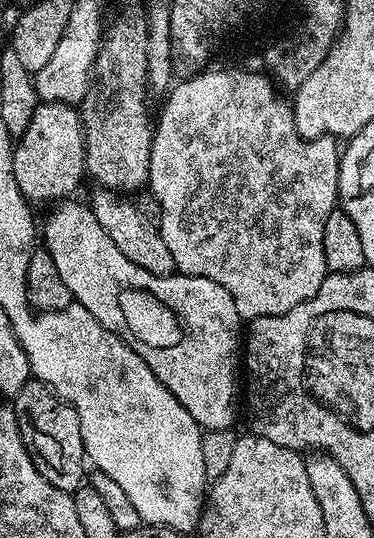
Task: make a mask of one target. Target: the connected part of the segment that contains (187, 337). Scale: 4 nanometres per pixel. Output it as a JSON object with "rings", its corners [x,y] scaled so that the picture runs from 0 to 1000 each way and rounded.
{"rings":[[[163,374],[131,390],[139,394],[131,396],[128,409],[112,414],[112,459],[115,465],[134,470],[144,494],[155,498],[155,507],[166,513],[166,522],[176,522],[176,537],[187,537],[195,558],[227,571],[249,586],[251,597],[262,597],[283,612],[294,612],[294,619],[305,619],[326,636],[348,641],[348,649],[358,649],[358,656],[369,656],[369,664],[380,664],[380,671],[390,671],[390,678],[401,678],[412,701],[422,701],[422,708],[433,708],[433,716],[444,716],[444,723],[455,723],[455,730],[465,730],[465,738],[476,738],[476,745],[497,760],[497,768],[508,768],[508,775],[519,775],[519,783],[537,797],[545,801],[612,799],[623,792],[618,786],[631,779],[631,740],[639,734],[644,740],[647,734],[647,595],[626,567],[626,552],[615,552],[615,545],[604,545],[604,537],[594,537],[594,530],[583,530],[551,515],[519,515],[479,507],[414,511],[358,493],[358,485],[348,485],[348,478],[337,478],[337,470],[326,470],[326,463],[316,463],[316,455],[305,455],[305,448],[294,448],[294,433],[283,433],[283,426],[273,426],[273,418],[262,418],[262,403],[251,403],[243,383],[233,375],[193,375],[203,374]]]}

